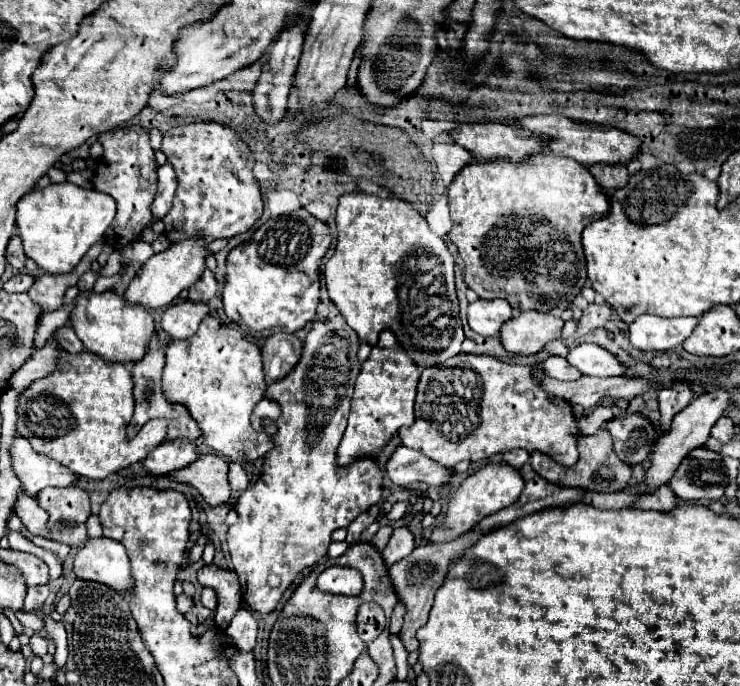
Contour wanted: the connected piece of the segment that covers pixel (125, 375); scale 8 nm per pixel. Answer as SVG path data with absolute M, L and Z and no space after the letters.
M94 353L60 355L56 373L34 381L20 397L18 433L26 437L34 451L48 455L76 475L88 479L106 479L144 457L164 443L168 423L164 419L148 421L134 437L126 435L126 427L134 413L132 373L126 365L108 365Z

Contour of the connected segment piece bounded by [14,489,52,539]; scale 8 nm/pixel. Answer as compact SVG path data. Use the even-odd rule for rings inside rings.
M20 489L20 501L16 501L16 509L14 511L20 517L20 521L28 527L28 531L32 535L38 535L38 537L44 537L44 539L52 539L52 533L46 527L48 513L36 503L36 499L28 497L22 489Z

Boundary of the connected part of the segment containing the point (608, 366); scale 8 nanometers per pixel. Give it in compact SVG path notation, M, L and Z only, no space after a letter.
M578 345L578 347L570 349L566 359L582 375L612 377L612 375L624 375L626 373L626 365L622 361L618 361L616 355L602 349L600 345Z

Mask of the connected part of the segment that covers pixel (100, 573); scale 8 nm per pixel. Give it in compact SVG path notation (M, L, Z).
M88 539L86 545L76 553L74 557L74 575L84 581L98 581L102 585L108 585L120 595L128 595L130 589L134 587L134 577L130 571L130 559L126 555L126 549L120 547L118 541L112 539Z

